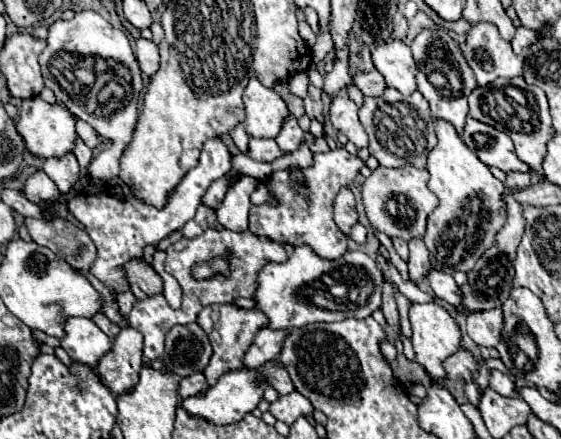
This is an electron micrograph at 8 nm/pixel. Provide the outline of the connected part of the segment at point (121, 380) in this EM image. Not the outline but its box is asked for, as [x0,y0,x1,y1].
[98,328,142,396]

